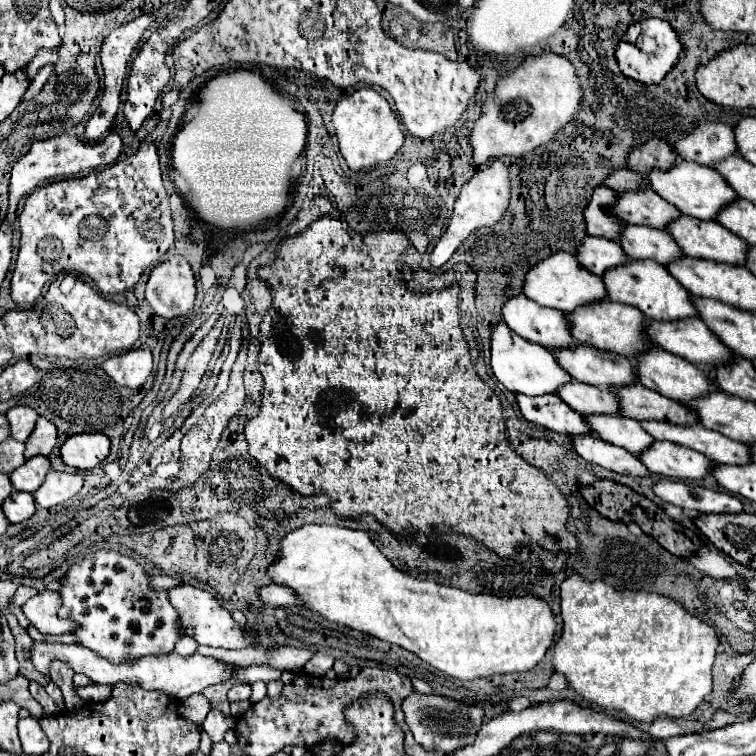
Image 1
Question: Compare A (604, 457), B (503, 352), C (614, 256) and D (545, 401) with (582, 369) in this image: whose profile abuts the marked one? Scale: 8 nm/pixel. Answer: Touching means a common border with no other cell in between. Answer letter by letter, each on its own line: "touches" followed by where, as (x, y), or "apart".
A: apart
B: touches (561, 366)
C: apart
D: apart

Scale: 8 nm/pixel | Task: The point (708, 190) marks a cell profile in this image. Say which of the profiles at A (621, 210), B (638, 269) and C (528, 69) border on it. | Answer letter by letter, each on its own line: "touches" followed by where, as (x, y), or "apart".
A: touches (665, 200)
B: apart
C: apart

